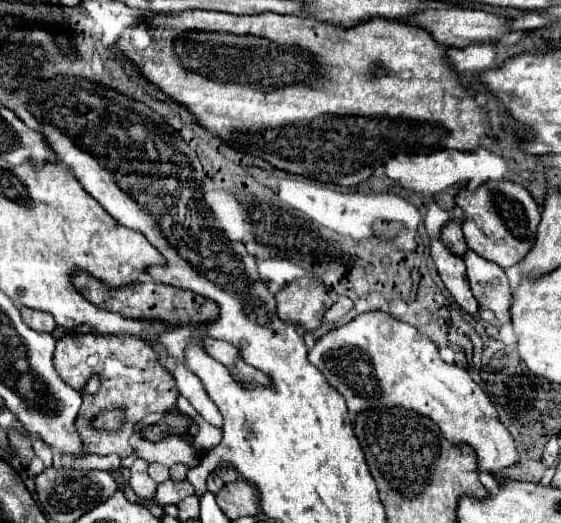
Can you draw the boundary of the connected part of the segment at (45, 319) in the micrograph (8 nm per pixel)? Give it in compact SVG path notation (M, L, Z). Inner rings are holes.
M22 309L22 321L32 327L32 329L40 329L40 331L46 331L46 333L52 333L54 327L56 327L56 321L52 319L52 315L44 313L44 311L36 311L36 309Z

